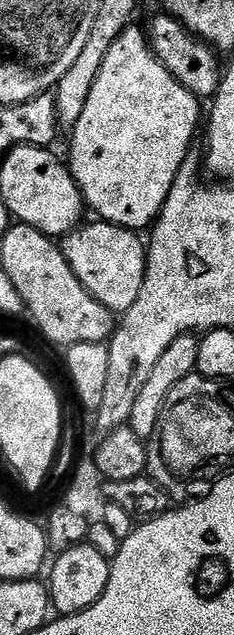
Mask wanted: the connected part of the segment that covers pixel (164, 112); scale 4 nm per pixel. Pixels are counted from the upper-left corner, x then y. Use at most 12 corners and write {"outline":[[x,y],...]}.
{"outline":[[129,27],[69,133],[98,220],[147,231],[201,101]]}

